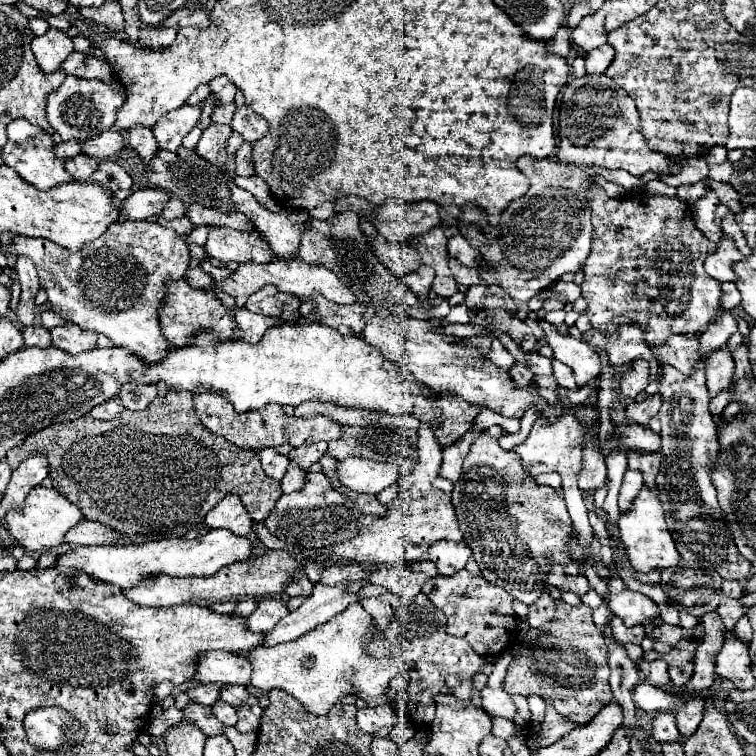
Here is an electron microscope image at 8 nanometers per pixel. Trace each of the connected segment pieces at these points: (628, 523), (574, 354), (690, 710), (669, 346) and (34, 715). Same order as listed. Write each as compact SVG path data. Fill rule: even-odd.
M644 485L634 499L634 505L626 513L620 515L618 519L620 527L620 537L626 545L630 563L636 571L650 571L650 569L666 569L674 567L680 561L680 553L676 551L674 539L666 527L666 517L664 517L664 507L660 501L660 491L658 487L648 487Z
M540 319L540 327L546 333L544 341L548 341L548 345L552 347L554 357L572 367L576 383L580 387L588 385L600 375L600 357L588 343L574 337L564 337L554 325L544 319Z
M696 697L692 701L688 701L678 713L676 713L676 721L678 721L678 731L684 737L690 737L690 733L694 733L694 729L698 729L700 721L702 721L702 713L704 713L704 699Z
M686 335L668 337L668 341L664 345L652 345L650 351L652 351L652 357L660 365L668 363L682 373L690 373L694 363L700 357L698 339L696 337L686 337Z
M58 707L30 711L24 719L24 729L28 741L46 751L60 751L82 743L82 723Z

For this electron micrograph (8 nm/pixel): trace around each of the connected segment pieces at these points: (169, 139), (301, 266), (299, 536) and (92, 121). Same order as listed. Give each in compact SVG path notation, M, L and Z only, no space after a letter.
M182 105L180 109L164 115L152 129L160 149L176 151L182 145L182 137L186 137L200 121L202 107L200 105Z
M300 257L296 259L290 259L290 261L272 261L272 263L242 263L234 275L230 279L226 279L224 283L218 283L220 289L224 289L226 293L234 293L236 297L236 305L238 307L244 307L246 299L256 293L258 289L262 289L266 283L272 283L276 285L280 291L284 293L290 293L290 295L296 295L296 297L310 297L310 293L318 291L322 293L328 301L332 303L340 303L340 305L348 305L348 303L354 303L354 293L352 289L342 283L330 269L326 269L324 265L310 265L306 261L302 261Z
M308 473L306 485L296 493L282 495L264 525L270 533L290 545L320 549L322 545L336 545L358 535L358 517L362 517L362 513L358 513L356 505L344 493L334 489L324 473Z
M68 75L64 79L64 83L54 93L48 95L46 117L48 117L50 125L58 131L62 141L76 139L76 141L84 143L90 137L96 137L98 133L114 129L116 111L118 111L118 107L122 107L124 101L126 101L126 97L120 91L120 85L116 81L114 81L114 89L112 89L110 85L96 81L96 79L80 79L80 77Z

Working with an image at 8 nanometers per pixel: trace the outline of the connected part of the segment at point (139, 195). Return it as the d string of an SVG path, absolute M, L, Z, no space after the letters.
M146 188L134 191L130 199L122 201L118 209L124 219L148 219L160 213L166 201L168 193L162 193L160 189Z

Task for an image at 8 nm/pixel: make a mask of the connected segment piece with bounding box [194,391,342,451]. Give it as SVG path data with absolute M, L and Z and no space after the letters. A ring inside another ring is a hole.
M206 391L206 393L196 393L194 395L194 409L200 415L200 421L206 429L210 429L216 435L222 435L224 439L232 441L236 447L242 449L266 449L266 447L280 447L284 443L292 447L300 445L310 445L314 441L332 441L342 435L342 427L336 421L330 421L326 415L314 415L314 417L288 417L278 403L270 403L258 411L248 411L248 413L238 413L222 397L220 393Z

